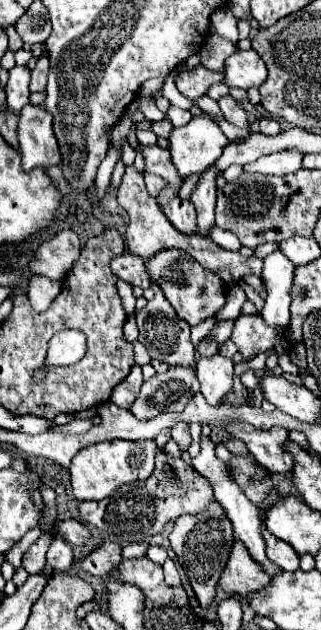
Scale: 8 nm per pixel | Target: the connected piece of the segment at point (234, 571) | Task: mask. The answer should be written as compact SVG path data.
M236 539L232 547L232 555L228 557L228 563L224 567L224 573L218 581L218 587L226 595L236 595L240 599L246 599L250 593L256 593L264 589L270 583L268 575L260 571L258 563L252 563L252 557L248 555L248 549L240 539Z

